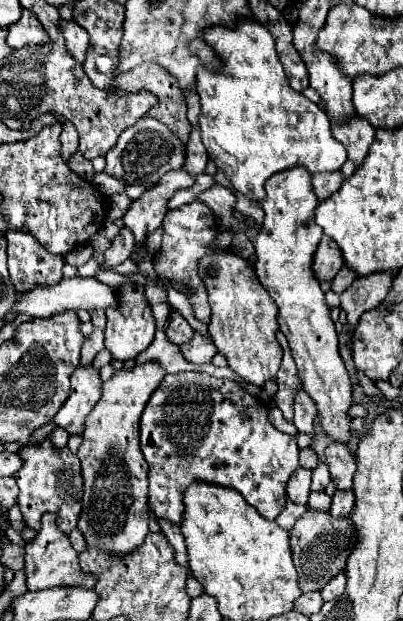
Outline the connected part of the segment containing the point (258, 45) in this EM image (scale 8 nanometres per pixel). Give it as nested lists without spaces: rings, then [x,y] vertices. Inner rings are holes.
[[[242,18],[240,22],[234,30],[210,28],[202,36],[218,52],[224,68],[220,72],[208,72],[204,68],[198,70],[196,92],[202,106],[200,130],[202,144],[216,168],[230,180],[236,192],[260,204],[260,200],[264,198],[264,184],[276,172],[284,172],[294,166],[304,166],[310,174],[336,172],[346,162],[346,148],[332,138],[330,120],[324,110],[318,104],[310,102],[304,94],[298,94],[290,88],[278,54],[274,50],[274,38],[270,36],[270,32],[256,20]]]

